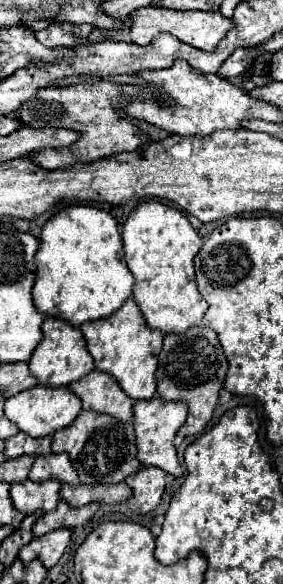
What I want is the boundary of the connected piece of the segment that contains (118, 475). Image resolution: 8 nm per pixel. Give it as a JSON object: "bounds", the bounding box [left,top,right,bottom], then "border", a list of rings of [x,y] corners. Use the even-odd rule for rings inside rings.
{"bounds":[53,411,141,483],"border":[[[81,411],[77,419],[53,435],[53,453],[69,453],[81,483],[121,483],[141,469],[135,449],[133,423],[121,423],[105,413]]]}

